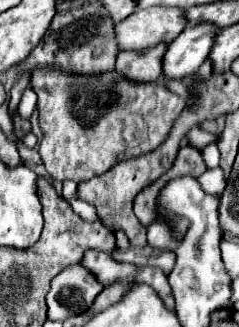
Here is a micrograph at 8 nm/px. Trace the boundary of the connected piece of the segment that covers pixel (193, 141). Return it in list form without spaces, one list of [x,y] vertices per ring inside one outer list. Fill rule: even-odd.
[[[199,126],[193,127],[186,136],[189,140],[189,144],[200,150],[218,140],[217,136],[203,131]]]

